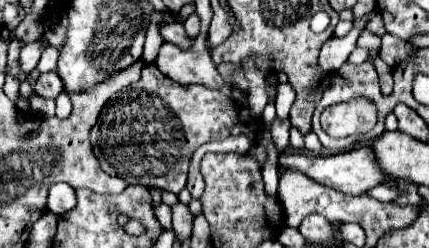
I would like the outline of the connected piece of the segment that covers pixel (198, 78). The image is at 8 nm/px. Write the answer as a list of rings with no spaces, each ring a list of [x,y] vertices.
[[[203,25],[199,37],[195,39],[195,45],[189,51],[163,41],[159,57],[155,61],[161,73],[181,85],[199,83],[209,89],[223,89],[227,83],[223,77],[219,77],[219,71],[211,61],[211,53],[207,51],[207,31],[209,27]]]

